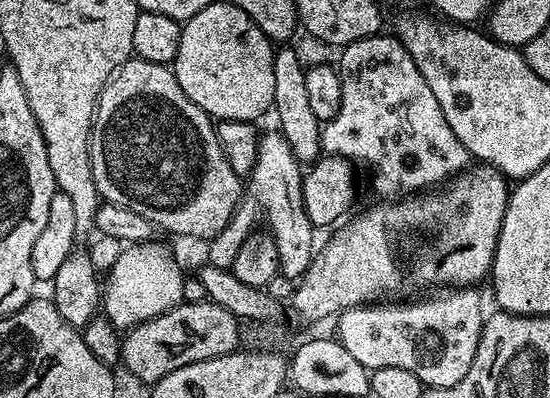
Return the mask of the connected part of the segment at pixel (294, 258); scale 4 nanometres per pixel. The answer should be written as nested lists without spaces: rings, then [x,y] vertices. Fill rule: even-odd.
[[[279,131],[263,133],[260,136],[254,170],[246,180],[246,191],[256,196],[256,204],[265,213],[276,212],[274,235],[282,246],[280,254],[280,275],[303,278],[312,265],[312,257],[318,248],[317,233],[304,209],[304,182],[302,164],[290,150],[290,142]]]

